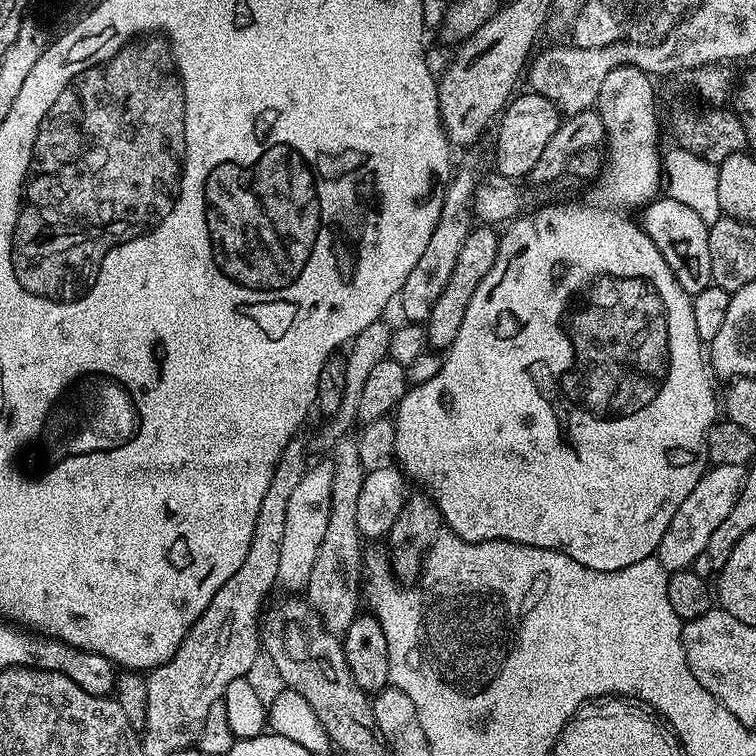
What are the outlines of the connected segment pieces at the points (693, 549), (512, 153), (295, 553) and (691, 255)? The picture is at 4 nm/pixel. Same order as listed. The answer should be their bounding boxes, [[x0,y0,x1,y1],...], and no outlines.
[[656,464,746,572],[494,91,562,182],[278,464,332,589],[643,195,713,297]]

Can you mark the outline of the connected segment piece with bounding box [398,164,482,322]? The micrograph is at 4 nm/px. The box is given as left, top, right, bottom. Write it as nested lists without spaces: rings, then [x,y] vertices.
[[[464,164],[455,169],[450,183],[444,190],[444,206],[442,214],[436,217],[434,234],[422,258],[418,258],[414,270],[406,277],[398,297],[398,305],[404,311],[403,319],[408,322],[427,321],[434,302],[438,302],[442,290],[446,290],[446,282],[450,282],[450,273],[454,270],[454,262],[458,262],[458,250],[462,250],[462,242],[471,234],[474,227],[474,217],[470,207],[470,199],[476,189],[482,172],[470,165]]]

